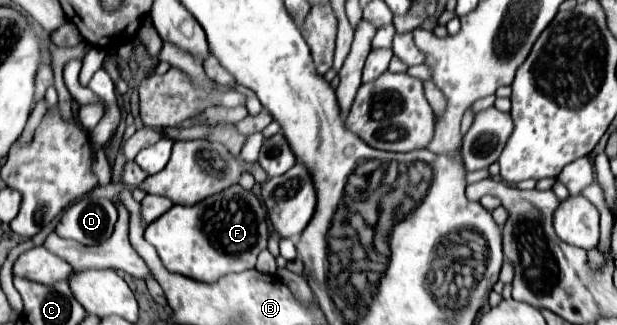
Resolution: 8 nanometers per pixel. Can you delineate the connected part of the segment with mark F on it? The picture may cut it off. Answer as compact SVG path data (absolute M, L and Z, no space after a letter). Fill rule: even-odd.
M235 184L235 186L223 190L215 196L205 198L199 204L193 204L193 206L179 206L177 204L177 206L173 206L159 220L153 220L147 226L145 240L155 246L163 266L169 272L183 274L191 280L215 282L215 280L219 280L219 276L255 268L259 252L267 248L267 212L265 212L261 200L251 190L243 190L239 184Z

